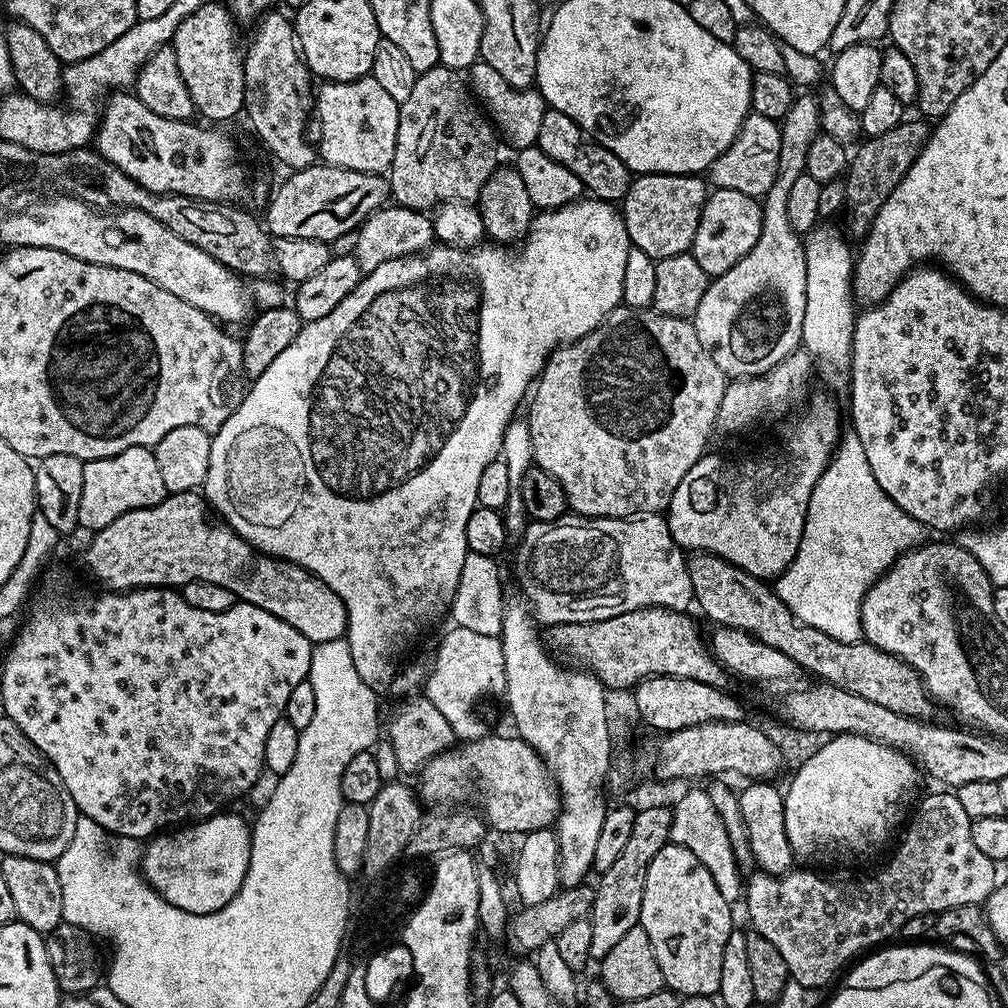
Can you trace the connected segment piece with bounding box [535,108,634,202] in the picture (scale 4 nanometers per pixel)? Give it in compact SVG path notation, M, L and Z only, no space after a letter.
M548 108L543 115L535 147L550 154L550 158L554 158L554 162L559 162L561 166L566 166L566 170L574 170L575 176L584 183L585 189L595 199L623 201L624 195L628 193L628 187L633 182L634 173L628 169L626 162L622 162L622 158L618 158L618 154L610 154L606 146L593 140L574 121L566 118L566 114L553 108Z

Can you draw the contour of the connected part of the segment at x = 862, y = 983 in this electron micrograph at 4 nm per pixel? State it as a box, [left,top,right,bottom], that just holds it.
[838,942,966,992]

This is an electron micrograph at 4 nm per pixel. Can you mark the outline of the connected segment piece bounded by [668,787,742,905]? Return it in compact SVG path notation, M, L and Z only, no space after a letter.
M692 788L677 804L671 805L672 825L668 835L671 843L682 846L710 870L710 878L714 878L714 886L722 893L726 902L735 905L742 896L742 874L734 862L734 850L730 850L730 838L726 838L726 826L714 814L714 806L710 806L710 794L703 788Z

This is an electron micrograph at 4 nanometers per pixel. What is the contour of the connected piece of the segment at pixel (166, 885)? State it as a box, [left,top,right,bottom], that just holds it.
[138,810,252,914]

